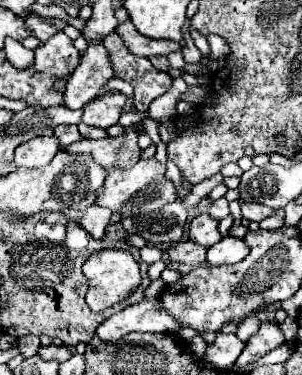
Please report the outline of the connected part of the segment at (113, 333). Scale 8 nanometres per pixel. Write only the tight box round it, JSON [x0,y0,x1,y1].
[96,299,180,343]

